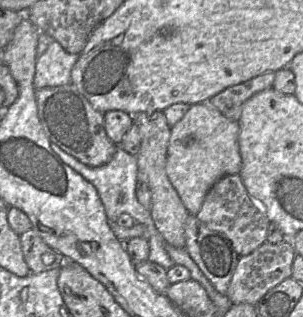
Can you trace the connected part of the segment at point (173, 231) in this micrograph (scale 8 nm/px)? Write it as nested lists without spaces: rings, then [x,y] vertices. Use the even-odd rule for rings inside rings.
[[[160,110],[142,112],[133,116],[142,139],[141,148],[137,154],[138,173],[147,179],[151,190],[151,214],[154,224],[166,243],[176,248],[185,248],[185,222],[190,214],[166,173],[171,126],[167,123],[164,112]]]

